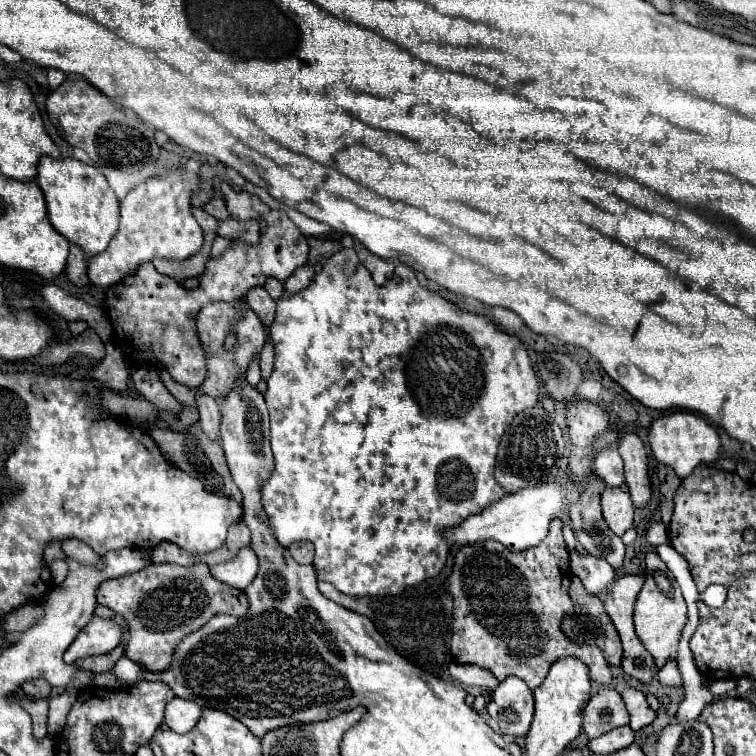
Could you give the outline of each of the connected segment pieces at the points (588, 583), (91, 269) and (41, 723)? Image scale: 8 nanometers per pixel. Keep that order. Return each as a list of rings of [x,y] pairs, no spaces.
[[[580,552],[570,554],[570,570],[582,580],[584,588],[594,596],[608,590],[616,580],[616,572],[606,560]]]
[[[170,168],[164,178],[152,176],[134,186],[120,202],[120,228],[110,246],[88,260],[88,278],[92,284],[108,288],[126,276],[134,276],[142,262],[170,258],[184,262],[204,244],[204,232],[192,214],[192,194],[200,190],[200,178],[186,168]]]
[[[20,700],[20,704],[24,704],[24,708],[28,710],[28,714],[32,716],[32,724],[34,724],[34,736],[36,738],[44,738],[46,736],[46,716],[48,716],[48,702],[46,700]]]

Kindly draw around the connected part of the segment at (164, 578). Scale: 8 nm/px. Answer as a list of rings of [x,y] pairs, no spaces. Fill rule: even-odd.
[[[150,564],[136,574],[102,582],[96,598],[128,622],[130,640],[126,656],[140,662],[140,666],[150,672],[166,672],[172,664],[176,644],[202,628],[212,616],[244,616],[248,612],[246,594],[218,582],[206,564],[192,564],[188,568],[176,564]]]

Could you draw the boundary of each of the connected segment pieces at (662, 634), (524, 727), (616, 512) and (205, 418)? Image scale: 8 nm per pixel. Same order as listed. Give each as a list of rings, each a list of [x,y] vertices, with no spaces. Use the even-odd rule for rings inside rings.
[[[648,552],[646,558],[646,584],[638,594],[636,600],[636,608],[634,608],[634,624],[636,624],[636,634],[642,640],[642,644],[648,648],[648,652],[654,656],[654,662],[658,668],[662,668],[666,664],[668,658],[676,658],[678,652],[678,638],[680,632],[686,624],[688,618],[688,610],[686,610],[686,602],[682,598],[680,586],[676,582],[676,578],[668,572],[666,564],[662,562],[662,558],[656,552]],[[656,574],[666,574],[670,578],[670,588],[668,590],[660,590],[658,582],[656,582]]]
[[[508,676],[494,690],[486,710],[498,722],[502,734],[526,736],[534,718],[534,694],[522,678]]]
[[[622,484],[620,488],[606,488],[600,502],[608,528],[616,536],[622,536],[634,524],[634,504],[626,484]]]
[[[200,396],[198,398],[198,410],[200,410],[200,424],[204,434],[216,442],[220,440],[220,408],[218,402],[210,396]]]

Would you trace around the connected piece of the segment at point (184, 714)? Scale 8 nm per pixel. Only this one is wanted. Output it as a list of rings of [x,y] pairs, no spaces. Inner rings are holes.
[[[176,696],[166,704],[166,724],[170,730],[178,734],[186,734],[196,726],[200,712],[202,710],[196,702]]]

